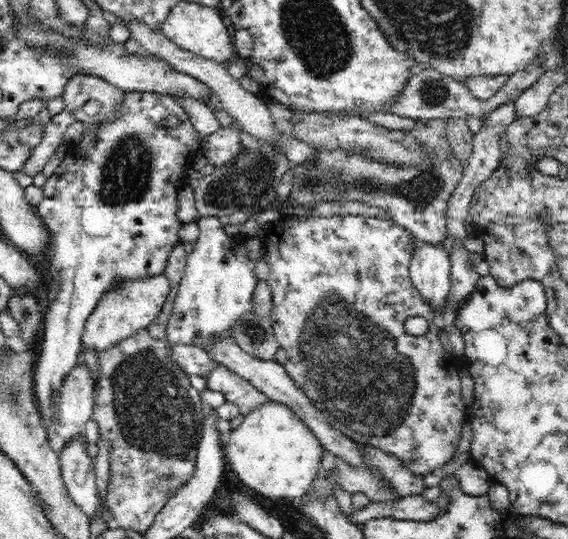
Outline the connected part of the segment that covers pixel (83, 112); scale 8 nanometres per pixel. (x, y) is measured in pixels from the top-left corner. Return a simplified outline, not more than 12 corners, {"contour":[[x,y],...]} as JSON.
{"contour":[[76,77],[62,96],[74,120],[106,119],[122,91],[96,77]]}

